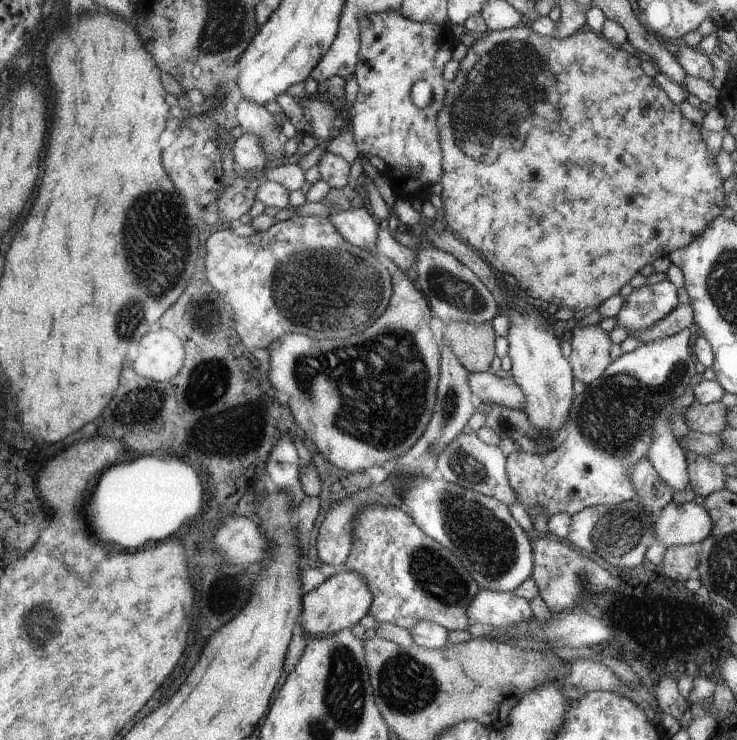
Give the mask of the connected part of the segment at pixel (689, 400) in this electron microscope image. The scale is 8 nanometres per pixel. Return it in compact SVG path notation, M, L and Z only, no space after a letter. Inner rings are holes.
M691 393L676 398L671 406L660 410L653 425L654 439L649 449L649 462L655 466L655 470L663 478L664 482L670 484L675 492L686 491L689 485L689 475L685 451L672 435L667 416L678 409L688 408L695 402Z

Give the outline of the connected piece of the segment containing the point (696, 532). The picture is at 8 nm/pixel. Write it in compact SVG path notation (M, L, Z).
M693 502L667 505L656 513L653 530L666 547L702 543L714 527L708 510Z

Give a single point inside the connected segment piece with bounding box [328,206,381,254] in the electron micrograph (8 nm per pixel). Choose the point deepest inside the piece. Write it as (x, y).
(360, 227)

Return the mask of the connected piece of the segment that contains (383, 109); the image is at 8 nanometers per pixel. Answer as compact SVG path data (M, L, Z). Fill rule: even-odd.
M402 11L361 13L359 27L362 39L355 71L359 90L352 105L350 130L361 154L384 160L386 169L382 174L390 178L390 186L398 198L406 196L408 190L412 196L443 177L438 124L446 90L442 68L452 58L456 40L446 25L418 23ZM420 80L432 86L434 100L426 108L418 108L410 98L414 84Z

